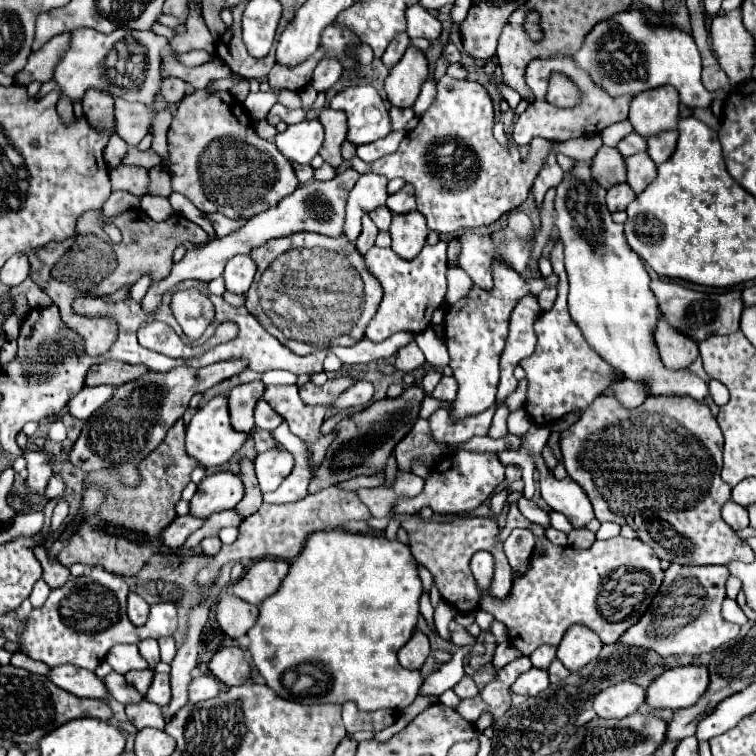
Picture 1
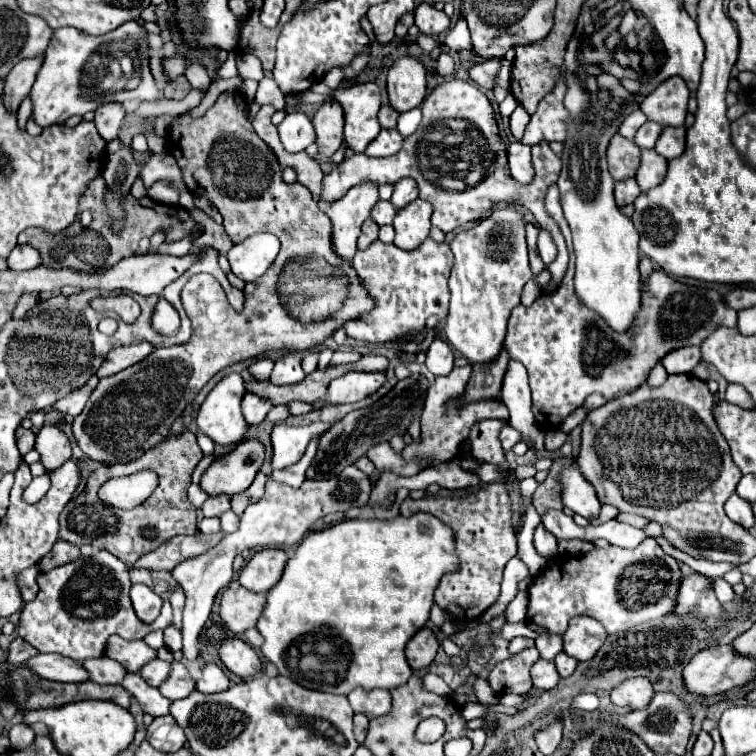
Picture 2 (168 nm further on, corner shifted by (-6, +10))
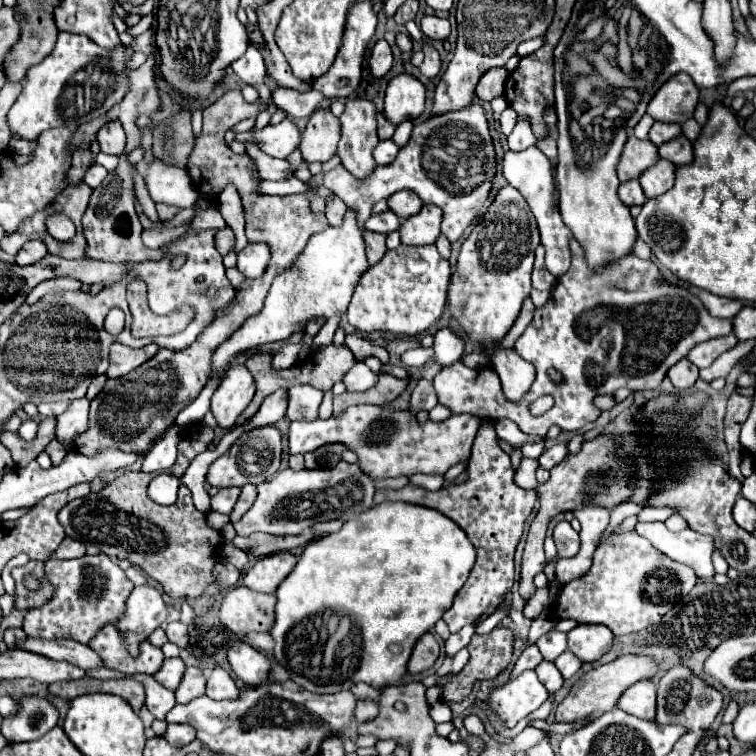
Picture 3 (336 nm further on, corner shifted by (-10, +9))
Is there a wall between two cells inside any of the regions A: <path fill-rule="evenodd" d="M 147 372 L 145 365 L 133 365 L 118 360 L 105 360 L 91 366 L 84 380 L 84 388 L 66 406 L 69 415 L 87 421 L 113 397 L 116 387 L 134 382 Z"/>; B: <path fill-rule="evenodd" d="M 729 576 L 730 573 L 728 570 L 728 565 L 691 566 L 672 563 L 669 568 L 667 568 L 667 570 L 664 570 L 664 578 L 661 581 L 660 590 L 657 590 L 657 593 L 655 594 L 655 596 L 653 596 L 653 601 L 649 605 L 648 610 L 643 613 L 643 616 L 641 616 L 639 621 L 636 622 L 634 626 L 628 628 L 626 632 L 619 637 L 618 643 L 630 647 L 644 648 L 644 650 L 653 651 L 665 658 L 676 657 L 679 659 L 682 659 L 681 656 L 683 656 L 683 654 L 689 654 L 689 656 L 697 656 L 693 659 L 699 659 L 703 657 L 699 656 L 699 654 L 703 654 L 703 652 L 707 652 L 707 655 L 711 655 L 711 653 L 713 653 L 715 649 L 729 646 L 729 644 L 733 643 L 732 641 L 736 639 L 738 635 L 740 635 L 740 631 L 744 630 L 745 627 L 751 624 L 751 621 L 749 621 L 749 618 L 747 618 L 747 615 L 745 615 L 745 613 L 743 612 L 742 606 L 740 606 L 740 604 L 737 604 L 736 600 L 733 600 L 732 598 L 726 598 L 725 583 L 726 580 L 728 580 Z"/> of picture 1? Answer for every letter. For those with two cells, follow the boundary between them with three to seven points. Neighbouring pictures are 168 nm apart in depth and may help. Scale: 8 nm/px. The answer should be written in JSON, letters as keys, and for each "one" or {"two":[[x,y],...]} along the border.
{"A":{"two":[[84,386],[108,384],[115,387]]},"B":{"two":[[726,598],[721,604],[721,614],[728,621],[738,623],[743,628]]}}

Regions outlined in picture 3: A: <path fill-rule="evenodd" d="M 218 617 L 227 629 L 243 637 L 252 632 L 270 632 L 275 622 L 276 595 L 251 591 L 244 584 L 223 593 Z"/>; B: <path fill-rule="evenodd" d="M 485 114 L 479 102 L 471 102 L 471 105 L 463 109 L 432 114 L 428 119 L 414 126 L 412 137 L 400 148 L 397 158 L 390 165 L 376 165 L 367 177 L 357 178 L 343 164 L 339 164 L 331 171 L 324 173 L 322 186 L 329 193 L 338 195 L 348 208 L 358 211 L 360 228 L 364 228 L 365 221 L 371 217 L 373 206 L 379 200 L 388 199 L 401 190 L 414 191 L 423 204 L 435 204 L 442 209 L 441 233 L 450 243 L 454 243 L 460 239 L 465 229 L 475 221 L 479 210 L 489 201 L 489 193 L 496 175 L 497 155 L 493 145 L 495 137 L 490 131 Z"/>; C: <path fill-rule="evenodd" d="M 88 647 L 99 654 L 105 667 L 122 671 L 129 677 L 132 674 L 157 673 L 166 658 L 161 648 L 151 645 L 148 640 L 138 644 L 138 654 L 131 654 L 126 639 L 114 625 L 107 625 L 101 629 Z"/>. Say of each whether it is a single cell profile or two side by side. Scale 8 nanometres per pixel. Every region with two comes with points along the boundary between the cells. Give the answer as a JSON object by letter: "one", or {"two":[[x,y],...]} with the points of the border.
{"A":"one","B":"one","C":"one"}

